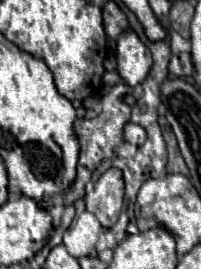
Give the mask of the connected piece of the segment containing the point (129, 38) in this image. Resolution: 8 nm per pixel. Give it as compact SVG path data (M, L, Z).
M133 31L123 33L117 41L117 71L123 83L129 87L141 85L147 79L151 65L151 53L141 39Z

